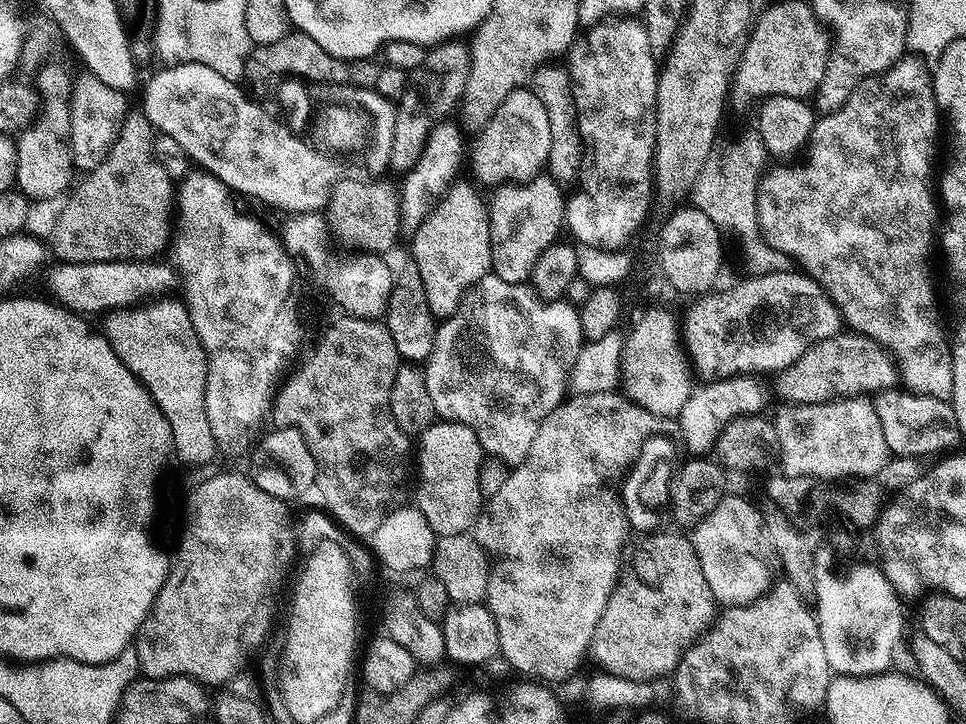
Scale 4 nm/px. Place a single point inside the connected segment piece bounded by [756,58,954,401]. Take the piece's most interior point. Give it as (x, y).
(860, 219)

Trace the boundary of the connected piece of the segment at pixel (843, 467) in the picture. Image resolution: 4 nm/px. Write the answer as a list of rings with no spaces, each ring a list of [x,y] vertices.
[[[841,397],[826,403],[791,404],[783,403],[772,416],[775,428],[778,464],[781,473],[793,479],[810,477],[818,482],[840,482],[852,479],[871,479],[891,457],[886,446],[886,436],[878,419],[875,405],[867,397]]]

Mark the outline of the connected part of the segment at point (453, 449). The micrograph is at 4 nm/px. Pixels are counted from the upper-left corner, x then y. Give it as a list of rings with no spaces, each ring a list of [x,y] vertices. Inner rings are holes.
[[[440,420],[432,424],[418,437],[418,472],[420,468],[420,489],[416,492],[415,507],[419,508],[426,520],[436,532],[437,537],[453,536],[468,532],[480,516],[485,503],[485,493],[480,493],[480,467],[486,461],[484,448],[478,442],[474,430],[465,424],[456,424],[453,420]]]

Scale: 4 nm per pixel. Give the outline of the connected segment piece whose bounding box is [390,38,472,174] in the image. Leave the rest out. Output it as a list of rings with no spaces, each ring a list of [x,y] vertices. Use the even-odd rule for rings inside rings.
[[[453,38],[431,45],[425,51],[422,66],[409,75],[408,85],[395,105],[394,142],[390,150],[390,165],[400,174],[416,165],[426,144],[426,138],[438,120],[451,117],[463,101],[466,82],[470,78],[471,47],[463,39]]]

